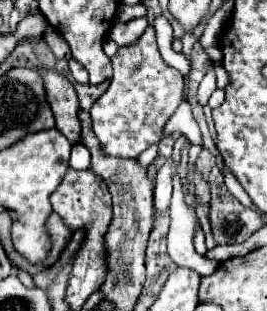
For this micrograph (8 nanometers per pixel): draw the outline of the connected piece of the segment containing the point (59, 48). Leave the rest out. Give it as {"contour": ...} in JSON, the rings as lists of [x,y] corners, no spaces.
{"contour":[[[49,28],[43,38],[47,40],[51,52],[53,52],[57,58],[69,58],[69,52],[71,52],[71,50],[69,50],[69,44],[65,42],[65,38],[63,38],[59,32],[55,32],[53,28]]]}

